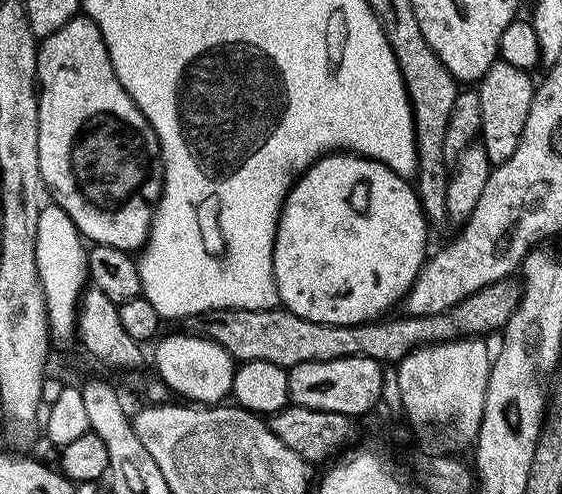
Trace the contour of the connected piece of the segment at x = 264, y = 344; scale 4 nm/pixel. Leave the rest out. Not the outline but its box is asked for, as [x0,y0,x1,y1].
[188,276,524,369]

